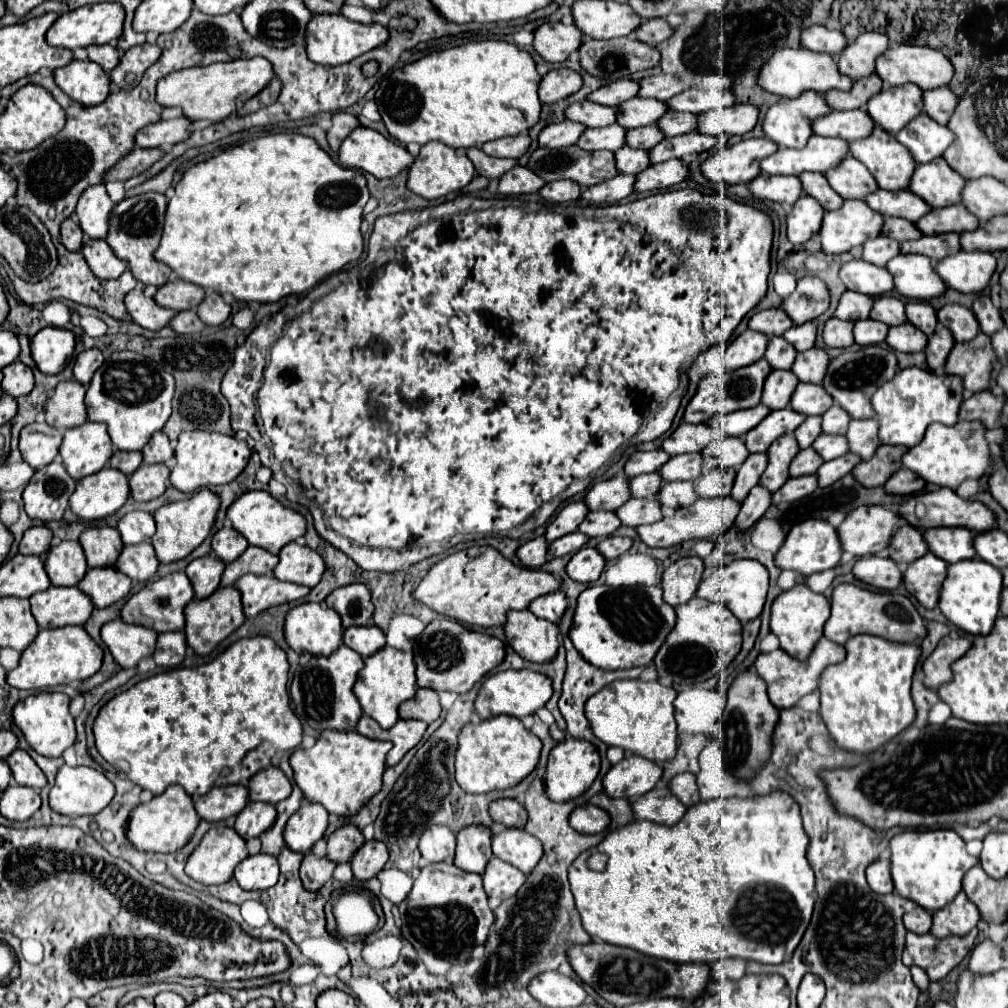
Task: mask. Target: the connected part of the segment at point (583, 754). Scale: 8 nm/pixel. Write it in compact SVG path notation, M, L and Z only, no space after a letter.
M562 740L552 748L552 752L548 756L548 768L544 774L546 794L550 800L556 800L556 802L574 800L574 798L582 796L594 784L598 772L600 772L600 756L590 742Z

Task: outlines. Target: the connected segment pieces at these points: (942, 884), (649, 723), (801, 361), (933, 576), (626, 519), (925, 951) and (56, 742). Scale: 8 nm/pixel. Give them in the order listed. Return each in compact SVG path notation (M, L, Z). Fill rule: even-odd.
M908 830L890 840L890 864L894 888L926 910L934 912L948 904L962 888L962 876L978 864L976 856L966 852L964 840L954 830Z
M616 680L602 688L596 696L590 696L584 706L584 712L588 716L592 732L604 744L624 748L626 752L662 764L676 756L678 750L676 718L672 704L674 698L676 690L672 686L662 686L658 680Z
M810 348L806 352L798 352L792 372L800 382L816 382L820 384L828 366L828 354L820 348Z
M926 554L920 560L908 564L908 568L904 570L904 586L912 596L916 596L916 600L924 608L932 610L938 606L946 570L948 564L944 560L940 560L934 554Z
M630 498L622 508L616 510L616 516L622 520L624 526L640 526L640 524L652 524L662 518L658 500L648 498Z
M978 930L964 936L934 938L932 934L906 934L906 946L902 952L902 962L906 966L920 966L930 980L944 978L954 966L958 966L974 948Z
M40 692L20 700L14 706L12 710L14 724L22 730L24 738L38 754L60 756L68 746L74 744L76 730L74 730L74 718L68 712L68 704L70 704L70 698L62 692Z

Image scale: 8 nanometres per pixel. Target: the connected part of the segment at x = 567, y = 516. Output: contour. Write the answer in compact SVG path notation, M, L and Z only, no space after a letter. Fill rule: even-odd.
M570 502L570 504L566 504L556 514L556 518L548 524L548 528L546 528L546 540L552 542L552 540L556 540L560 536L576 532L578 524L584 520L586 514L588 514L588 508L586 508L584 502Z

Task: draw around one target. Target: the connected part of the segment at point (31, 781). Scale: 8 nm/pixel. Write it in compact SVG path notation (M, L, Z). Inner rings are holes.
M16 750L12 752L12 756L8 756L8 764L12 768L12 774L14 774L14 780L20 784L20 786L30 786L30 788L44 788L48 782L46 782L46 776L44 772L40 770L40 766L30 758L30 754L26 750Z

